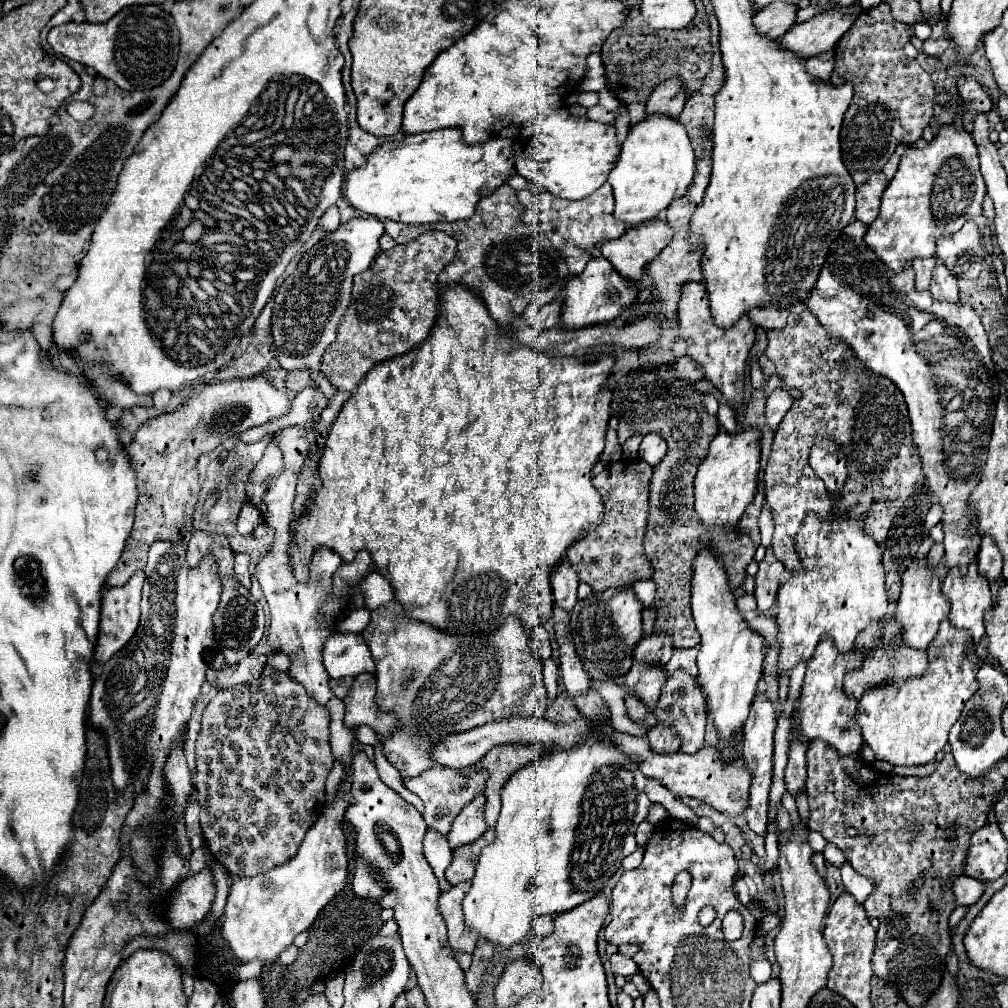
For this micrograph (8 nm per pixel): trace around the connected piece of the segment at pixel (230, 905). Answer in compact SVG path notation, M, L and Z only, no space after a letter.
M343 778L333 806L329 806L315 826L311 826L299 852L287 864L253 878L237 878L233 882L221 922L221 936L227 940L239 962L251 962L255 958L263 964L275 962L299 932L311 928L319 910L345 886L347 850L341 820L347 804L353 802L349 782L351 780Z

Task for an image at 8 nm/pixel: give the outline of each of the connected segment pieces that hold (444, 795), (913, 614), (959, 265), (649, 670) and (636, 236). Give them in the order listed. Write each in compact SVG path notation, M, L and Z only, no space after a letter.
M435 764L435 766L429 768L427 772L423 772L421 776L411 778L411 780L405 780L405 786L423 800L423 804L425 804L423 820L425 820L427 828L435 830L435 832L441 834L441 836L447 836L447 832L449 832L455 816L459 814L459 810L461 810L475 794L483 792L485 780L487 780L487 770L479 768L479 764L475 764L469 774L463 774L463 772L457 770L457 768L443 768L443 766Z
M913 562L913 566L903 574L901 582L901 596L897 602L895 620L901 624L901 640L905 646L911 648L927 648L931 640L937 636L939 622L949 616L949 602L941 594L939 578L925 566L925 562Z
M967 222L955 234L937 240L935 258L939 258L947 266L947 270L953 272L955 278L965 280L977 278L981 272L981 260L975 258L981 256L983 256L981 232L973 222Z
M635 662L633 668L623 676L621 688L629 694L635 694L647 708L655 708L665 680L667 674L663 672L663 666L655 668L653 664Z
M651 220L651 224L639 224L639 228L627 228L617 240L605 240L601 254L613 264L613 268L629 282L639 282L645 266L659 256L659 252L671 240L671 228L665 220Z

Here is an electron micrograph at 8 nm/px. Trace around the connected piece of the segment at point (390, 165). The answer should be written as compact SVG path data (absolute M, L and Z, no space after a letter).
M445 128L435 132L407 134L399 142L385 142L375 148L361 168L353 168L345 176L343 196L359 212L375 216L379 220L393 220L403 224L431 224L431 222L455 222L473 216L479 198L491 194L495 188L507 182L515 174L515 166L507 164L513 160L511 140L491 138L483 144L465 144L461 130Z

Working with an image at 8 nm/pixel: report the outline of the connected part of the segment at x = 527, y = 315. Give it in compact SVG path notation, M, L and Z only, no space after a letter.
M555 298L553 302L549 302L545 306L525 308L523 318L525 318L527 326L531 326L533 330L541 332L541 330L549 330L549 328L557 326L559 312L561 312L561 298Z

